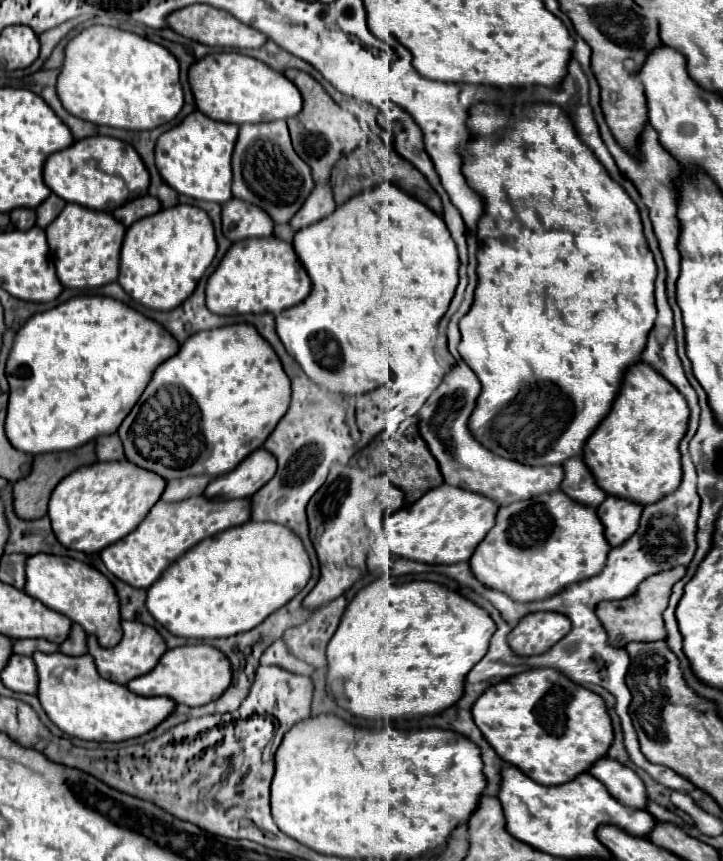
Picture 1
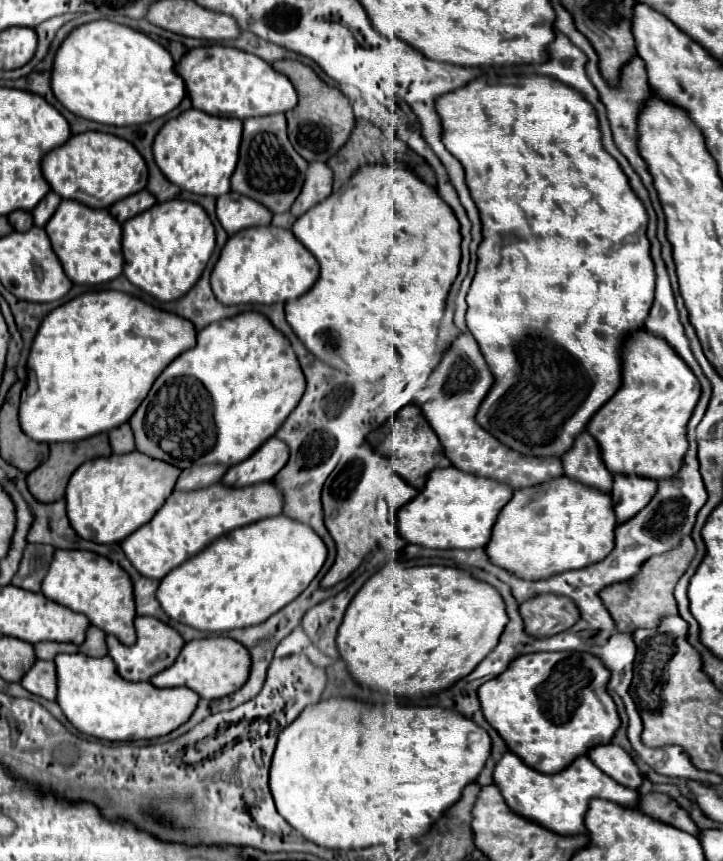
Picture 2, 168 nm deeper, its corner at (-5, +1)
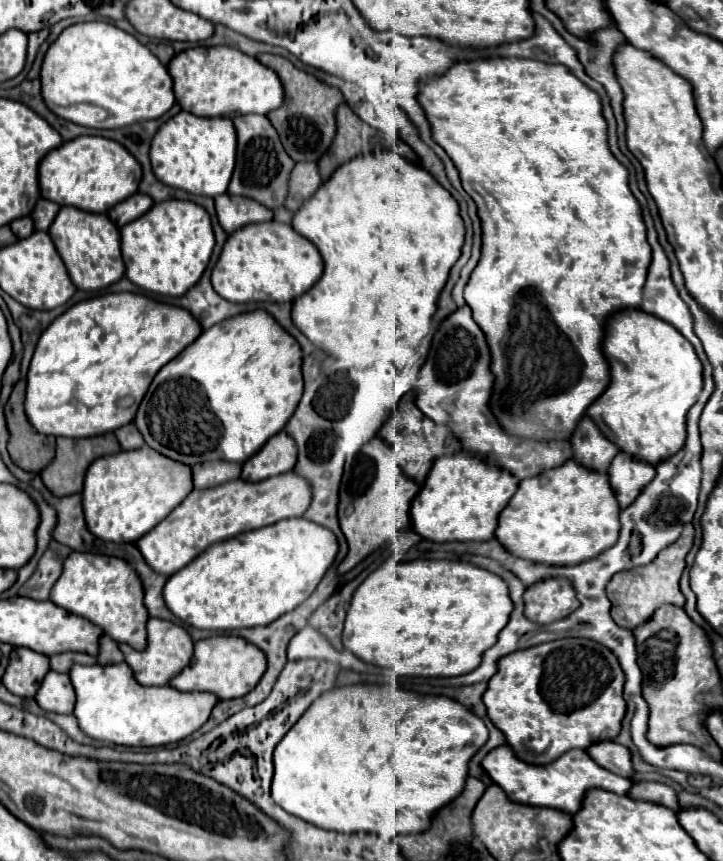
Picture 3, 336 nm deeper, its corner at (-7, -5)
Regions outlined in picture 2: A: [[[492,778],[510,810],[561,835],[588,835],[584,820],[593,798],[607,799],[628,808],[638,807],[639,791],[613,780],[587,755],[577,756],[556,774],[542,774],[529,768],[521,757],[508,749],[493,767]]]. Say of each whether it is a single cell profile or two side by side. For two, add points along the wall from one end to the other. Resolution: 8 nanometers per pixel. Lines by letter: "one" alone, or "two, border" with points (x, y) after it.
A: one

